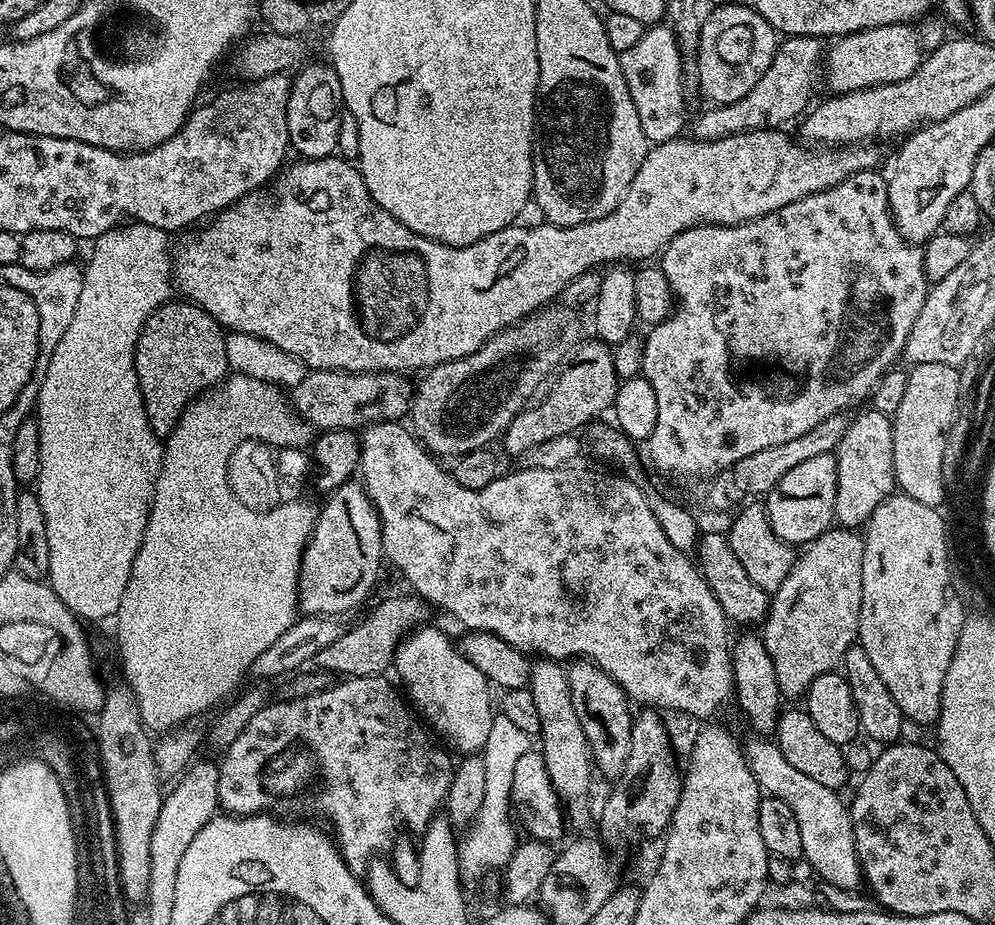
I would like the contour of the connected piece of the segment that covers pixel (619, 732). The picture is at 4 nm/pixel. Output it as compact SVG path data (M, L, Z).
M576 658L567 665L568 685L570 686L570 702L574 702L574 714L578 714L578 722L582 726L582 734L586 734L588 750L592 754L595 771L604 776L619 778L624 773L626 758L630 754L630 738L632 737L633 713L628 713L630 701L628 695L610 678L610 674L592 663L591 660Z

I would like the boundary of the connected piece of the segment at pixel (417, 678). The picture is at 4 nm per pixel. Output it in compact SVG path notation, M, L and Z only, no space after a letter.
M422 626L410 632L396 648L393 660L397 671L406 686L405 693L413 707L425 720L425 723L447 740L462 754L474 754L481 751L490 734L490 722L494 710L490 708L491 687L488 680L472 662L461 654L459 647L442 632L433 626Z

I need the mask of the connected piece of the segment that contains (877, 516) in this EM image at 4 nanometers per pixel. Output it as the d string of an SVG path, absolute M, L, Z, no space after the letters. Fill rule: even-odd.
M893 494L874 510L874 514L866 525L864 538L864 561L862 562L862 606L860 607L860 635L859 644L866 650L866 658L874 662L874 670L878 670L878 678L886 682L886 690L898 702L898 710L902 710L905 721L916 724L935 725L940 718L940 707L942 706L942 690L946 682L946 670L950 670L950 662L954 658L954 650L958 646L958 634L964 625L964 607L959 596L956 596L952 583L948 580L944 564L944 543L941 540L941 519L935 513L935 509L926 506L922 502L914 502L914 498L903 494Z

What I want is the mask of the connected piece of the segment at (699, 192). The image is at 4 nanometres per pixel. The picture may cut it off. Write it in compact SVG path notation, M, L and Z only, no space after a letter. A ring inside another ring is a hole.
M759 128L759 129L758 129L758 130L754 130L754 131L753 131L753 132L739 132L739 133L738 133L738 134L734 134L734 135L733 135L733 136L720 136L720 137L719 137L719 138L718 138L718 139L716 139L716 140L698 140L698 139L695 139L695 138L687 138L687 139L688 139L688 140L684 140L684 139L685 139L685 138L677 138L677 139L674 139L674 140L671 140L671 141L670 141L670 142L662 142L662 143L661 143L661 144L653 144L653 145L651 145L651 147L649 147L649 150L648 150L648 153L647 153L647 154L646 154L646 158L645 158L645 159L644 159L644 161L643 161L643 162L642 162L642 166L638 166L638 174L634 174L634 182L630 182L630 186L629 186L629 187L628 187L628 189L627 189L627 190L626 190L626 194L625 194L625 195L624 195L624 197L623 197L623 198L622 198L622 202L618 202L618 206L617 206L617 207L616 207L616 209L615 209L615 210L614 210L614 211L613 211L613 212L611 212L611 213L610 213L610 214L606 214L606 215L605 215L605 216L603 216L603 217L602 217L602 218L594 218L594 222L582 222L582 223L581 223L581 224L579 224L579 225L578 225L578 226L566 226L566 227L565 227L565 228L563 228L563 227L562 227L562 226L558 226L558 225L557 225L557 224L550 224L550 223L547 223L547 222L539 222L539 223L540 223L540 224L536 224L536 225L534 225L534 226L533 226L533 228L520 228L520 227L521 227L521 226L509 226L509 227L506 227L506 228L503 228L503 229L502 229L502 230L498 230L498 231L497 231L497 232L495 232L495 233L494 233L494 234L490 234L490 235L489 235L489 236L487 236L487 237L486 237L486 238L482 238L482 239L481 239L481 240L479 240L479 241L478 241L478 242L474 242L474 243L473 243L473 244L471 244L471 245L470 245L470 246L458 246L458 247L457 247L457 248L455 248L455 247L454 247L454 246L446 246L446 245L445 245L445 244L440 244L440 243L438 243L438 242L437 242L437 241L436 241L436 240L431 240L431 239L430 239L430 238L426 238L426 237L425 237L425 236L423 236L423 235L422 235L422 234L414 234L414 230L410 230L410 229L409 229L409 228L407 228L407 227L406 227L406 226L402 226L402 222L398 222L398 218L394 218L394 217L393 217L393 216L391 216L391 215L390 215L390 213L389 213L389 212L387 212L387 211L386 211L386 210L382 210L382 206L378 206L378 202L374 202L374 198L373 198L373 197L372 197L372 195L371 195L371 194L370 194L370 190L366 190L366 182L365 182L365 181L364 181L364 179L363 179L363 178L362 178L362 174L361 174L361 173L360 173L360 170L359 170L359 167L357 167L357 165L356 165L356 164L355 164L355 163L352 163L352 162L349 162L349 161L347 161L347 160L345 160L345 159L343 159L343 158L341 158L341 157L340 157L340 156L339 156L339 155L336 155L336 154L333 154L333 155L330 155L330 156L327 156L327 157L326 157L326 158L318 158L318 159L317 159L317 160L305 160L305 159L303 159L303 158L300 158L300 159L297 159L297 160L296 160L296 161L295 161L295 162L296 162L296 163L297 163L297 164L292 164L292 163L289 163L289 164L288 164L288 165L287 165L287 167L285 167L285 168L284 168L284 169L283 169L283 171L281 171L281 172L280 172L280 173L279 173L279 176L278 176L278 179L277 179L277 180L276 180L276 181L275 181L275 184L276 184L276 183L277 183L277 184L276 184L276 193L274 193L274 194L273 194L273 196L260 196L260 195L264 195L264 194L249 194L249 195L246 195L246 196L244 196L244 197L242 197L242 198L241 198L241 200L239 200L239 201L237 201L237 203L236 203L236 204L235 204L235 205L234 205L234 206L231 206L231 207L228 207L228 208L225 208L225 209L224 209L224 210L223 210L223 211L220 211L220 212L217 212L217 213L215 213L215 215L213 215L213 216L212 216L212 217L211 217L211 219L209 219L209 220L208 220L208 221L207 221L207 223L205 223L205 224L204 224L204 225L203 225L203 227L201 227L201 228L200 228L200 229L199 229L199 230L196 230L196 231L200 231L200 230L201 230L201 232L196 232L196 231L193 231L193 232L192 232L192 233L191 233L191 234L188 234L188 235L192 235L192 234L193 234L193 236L188 236L188 237L186 237L186 238L185 238L185 240L184 240L184 241L182 241L182 242L181 242L181 244L180 244L180 245L178 245L178 246L177 246L177 248L176 248L176 245L175 245L175 248L174 248L174 259L173 259L173 261L172 261L172 280L173 280L173 281L174 281L174 284L175 284L175 287L176 287L176 288L177 288L177 289L178 289L178 292L179 292L179 295L180 295L180 296L181 296L181 297L184 297L184 298L187 298L187 299L188 299L188 300L189 300L189 301L191 301L191 303L194 303L194 304L199 304L199 305L200 305L200 307L201 307L201 308L204 308L204 309L206 309L206 310L207 310L207 311L208 311L208 313L209 313L209 314L210 314L210 315L211 315L211 316L213 316L213 318L215 318L215 319L216 319L216 321L218 321L218 322L219 322L219 323L220 323L220 327L221 327L221 328L223 328L223 329L225 329L225 330L227 330L227 331L228 331L228 332L241 332L241 333L242 333L242 334L250 334L250 335L251 335L251 336L257 336L257 337L258 337L258 338L262 338L262 339L263 339L263 340L265 340L265 341L266 341L266 342L270 342L270 343L271 343L271 344L273 344L273 345L274 345L274 346L278 346L278 350L286 350L286 354L290 354L290 355L291 355L291 356L293 356L293 357L294 357L294 358L298 358L298 359L299 359L299 360L301 360L301 361L302 361L302 362L303 362L303 363L304 363L304 366L305 366L305 369L308 369L308 370L315 370L315 371L317 371L317 372L321 372L321 371L322 371L322 370L334 370L334 371L335 371L335 372L394 372L394 373L397 373L397 374L412 374L412 371L414 371L414 370L415 370L415 368L420 368L420 369L419 369L419 370L427 370L427 369L429 369L429 368L433 368L433 366L434 366L434 365L436 365L436 364L445 364L445 363L446 363L446 362L450 362L450 361L451 361L451 360L457 360L457 359L458 359L458 358L466 358L466 357L467 357L467 356L469 356L469 355L470 355L470 354L474 354L474 353L475 353L475 352L476 352L476 351L478 351L478 350L479 350L479 349L480 349L480 348L481 348L481 346L483 346L483 345L484 345L484 343L485 343L485 342L487 342L487 341L488 341L488 339L490 339L490 338L491 338L491 336L495 336L495 335L496 335L496 333L498 333L498 332L500 332L500 331L502 331L502 330L503 330L503 329L504 329L504 328L509 328L509 326L511 326L511 324L517 324L517 323L518 323L518 322L519 322L519 320L523 320L523 319L524 319L524 317L525 317L525 316L531 316L531 315L532 315L532 313L533 313L533 312L535 312L535 311L537 311L537 310L539 310L539 309L541 309L541 308L543 308L543 307L545 307L545 306L548 306L548 305L551 305L551 304L552 304L552 303L553 303L553 301L555 301L555 300L556 300L556 299L557 299L557 297L559 297L559 294L560 294L560 292L561 292L561 290L562 290L562 289L564 289L564 287L566 287L566 286L567 286L567 285L568 285L568 284L569 284L569 283L570 283L570 282L574 282L574 278L578 278L578 274L586 274L586 273L587 273L587 272L590 272L590 271L593 271L593 270L596 270L596 269L599 269L599 268L600 268L600 267L601 267L601 266L600 266L600 265L599 265L599 264L604 264L604 265L603 265L603 266L612 266L612 265L615 265L615 264L616 264L616 263L617 263L617 262L632 262L632 261L628 261L628 260L644 260L644 261L640 261L640 262L648 262L648 261L651 261L651 260L648 260L648 259L650 259L650 258L651 258L651 256L653 256L653 258L656 258L656 257L659 257L659 256L660 256L660 255L661 255L661 253L663 253L663 250L664 250L664 248L665 248L665 247L666 247L666 246L667 246L667 244L668 244L668 243L669 243L669 242L671 242L671 240L673 240L673 239L674 239L674 237L676 237L676 236L677 236L677 234L679 234L679 232L685 232L685 231L686 231L686 230L690 230L690 229L691 229L691 228L697 228L697 227L698 227L698 226L699 226L699 225L700 225L700 224L727 224L727 225L729 225L729 226L731 226L731 225L734 225L734 224L743 224L743 223L744 223L744 221L745 221L745 220L757 220L757 218L758 218L758 217L760 217L760 216L765 216L765 215L766 215L766 214L770 214L770 213L771 213L771 212L773 212L773 211L774 211L774 210L782 210L782 206L790 206L790 202L798 202L798 201L799 201L799 200L801 200L801 198L802 198L802 197L804 197L804 196L809 196L809 195L810 195L810 194L818 194L818 193L819 193L819 192L825 192L825 191L826 191L826 190L830 190L830 189L831 189L831 188L833 188L833 187L834 187L834 186L838 186L838 185L839 185L839 184L840 184L840 183L841 183L841 182L843 182L843 180L845 180L845 179L846 179L846 178L850 178L850 177L851 177L851 176L853 176L853 175L854 175L854 174L858 174L858 173L859 173L859 172L862 172L862 171L865 171L865 170L872 170L872 169L875 169L875 168L876 168L876 167L877 167L877 165L876 165L876 163L878 163L878 162L879 162L879 160L880 160L880 152L879 152L879 150L878 150L878 149L876 149L876 146L869 146L869 145L868 145L868 144L867 144L867 143L862 143L862 144L849 144L849 145L847 145L847 146L805 146L805 145L804 145L804 144L803 144L803 143L801 143L801 141L800 141L800 140L799 140L799 139L796 139L796 140L797 140L797 141L796 141L796 140L791 140L791 138L790 138L790 137L788 137L788 136L787 136L787 134L786 134L786 133L784 133L784 130L777 130L777 129L775 129L775 128Z

